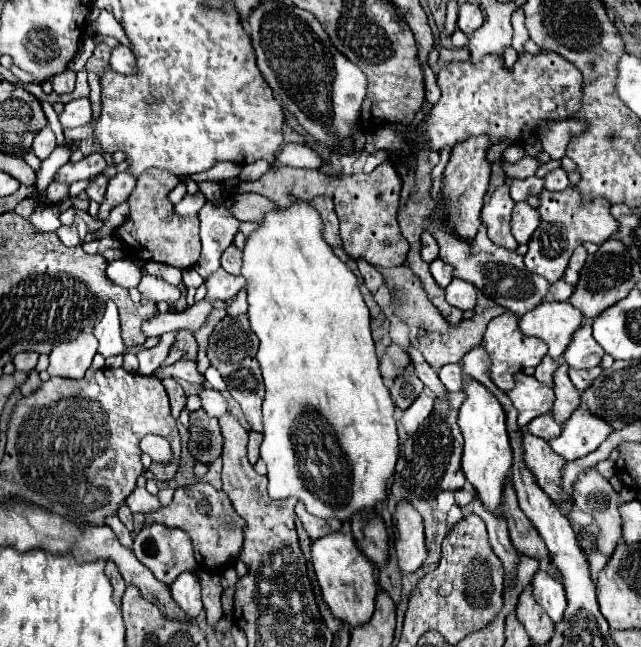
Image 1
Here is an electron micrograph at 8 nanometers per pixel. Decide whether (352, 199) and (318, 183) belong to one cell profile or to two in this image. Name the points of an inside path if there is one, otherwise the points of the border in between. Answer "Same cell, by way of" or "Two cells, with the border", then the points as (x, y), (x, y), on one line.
Same cell, by way of (337, 183)

